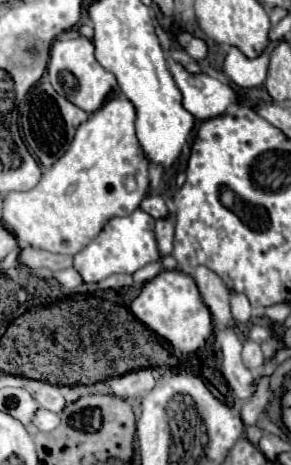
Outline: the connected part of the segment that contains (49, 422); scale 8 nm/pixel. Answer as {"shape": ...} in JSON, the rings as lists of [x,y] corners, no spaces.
{"shape":[[[39,408],[35,412],[35,418],[33,418],[33,424],[41,430],[41,432],[51,432],[55,430],[55,426],[59,426],[59,416],[51,410],[45,410],[45,408]]]}

